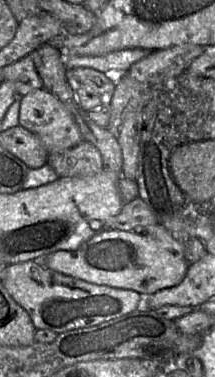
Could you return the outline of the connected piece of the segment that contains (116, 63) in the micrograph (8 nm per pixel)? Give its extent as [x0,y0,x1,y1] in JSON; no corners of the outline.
[63,48,157,73]

